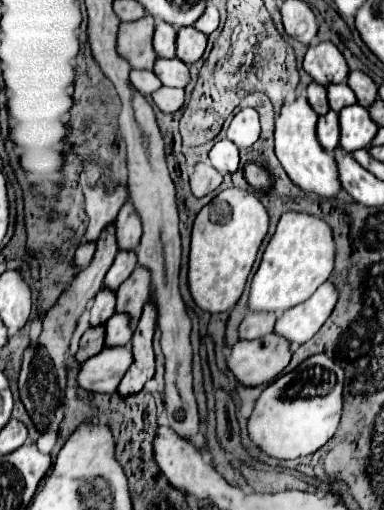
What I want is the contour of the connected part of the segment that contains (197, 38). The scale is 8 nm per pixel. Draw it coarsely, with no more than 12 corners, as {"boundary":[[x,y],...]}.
{"boundary":[[194,27],[178,29],[178,55],[188,65],[204,55],[208,37]]}

